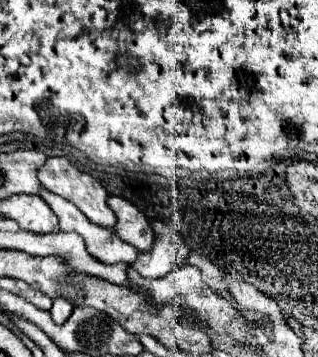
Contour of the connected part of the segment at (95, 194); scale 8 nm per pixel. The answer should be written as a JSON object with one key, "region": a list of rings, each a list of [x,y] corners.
{"region":[[[59,156],[59,158],[47,158],[47,162],[41,166],[41,172],[37,172],[39,180],[41,180],[41,186],[69,202],[73,202],[93,224],[99,224],[99,226],[107,226],[107,228],[115,228],[117,224],[117,218],[113,214],[113,210],[107,206],[107,190],[89,174],[83,174],[79,172],[75,166],[71,166],[71,162],[65,158],[65,156]]]}

